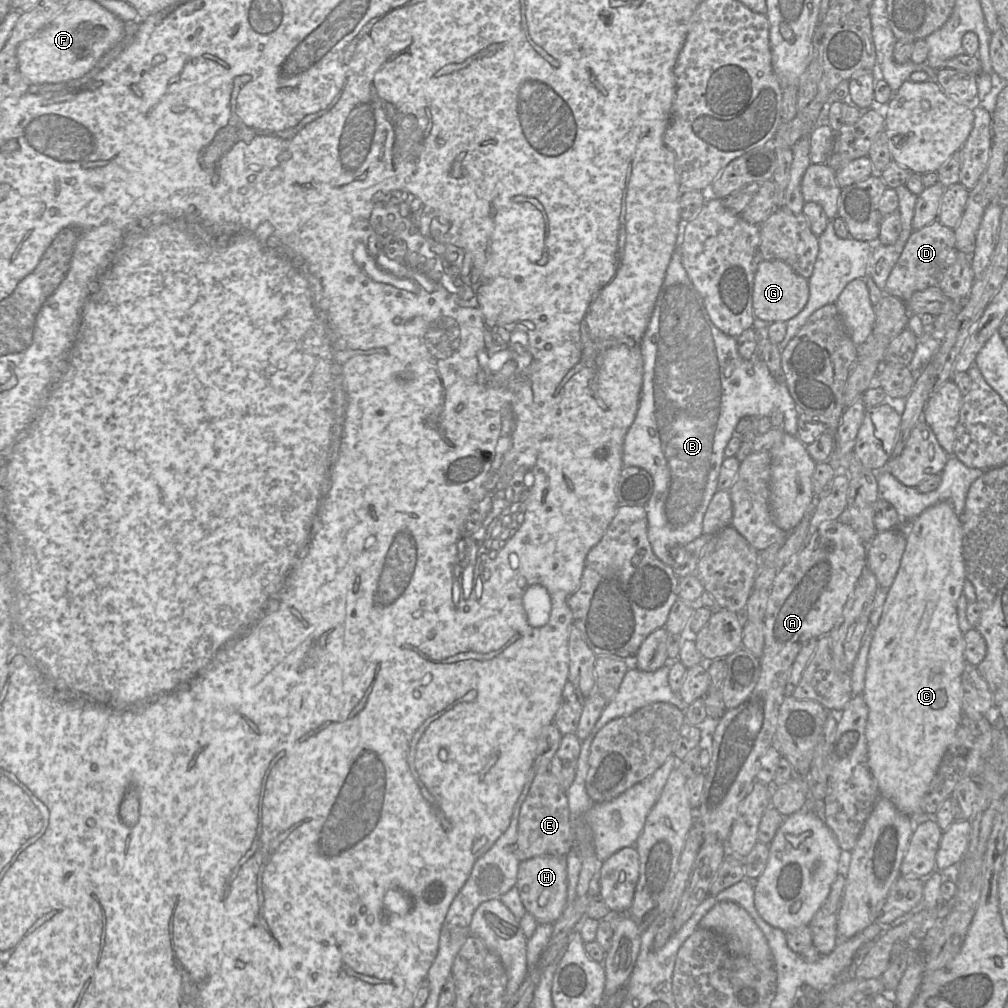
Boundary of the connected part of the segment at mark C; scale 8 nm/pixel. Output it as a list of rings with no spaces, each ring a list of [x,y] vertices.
[[[940,502],[925,509],[912,522],[904,523],[902,526],[906,528],[906,548],[895,580],[887,590],[883,611],[879,623],[874,630],[873,639],[868,652],[865,685],[862,697],[868,707],[868,719],[865,729],[868,766],[877,783],[879,795],[880,797],[890,800],[900,812],[911,817],[912,815],[923,813],[921,811],[921,801],[936,774],[944,754],[955,737],[957,727],[962,718],[962,673],[967,662],[964,657],[964,634],[961,632],[958,624],[957,602],[959,597],[963,594],[966,576],[962,547],[962,525],[959,516],[956,515],[953,506],[949,502]]]

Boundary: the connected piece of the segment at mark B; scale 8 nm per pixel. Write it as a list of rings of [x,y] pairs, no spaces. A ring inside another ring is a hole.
[[[678,248],[675,249],[672,254],[663,284],[655,301],[653,312],[643,335],[641,354],[643,358],[642,386],[634,420],[624,438],[621,462],[623,466],[636,466],[645,469],[653,479],[653,491],[650,499],[644,506],[648,520],[648,540],[656,557],[672,568],[683,546],[703,534],[704,515],[713,495],[718,491],[718,477],[722,462],[725,458],[724,450],[729,440],[734,435],[734,430],[739,420],[745,416],[755,416],[757,418],[763,416],[769,417],[772,410],[780,410],[784,414],[783,431],[790,435],[797,436],[799,409],[790,395],[785,382],[782,379],[773,377],[766,363],[761,358],[743,359],[738,353],[737,339],[723,333],[713,324],[705,308],[702,297],[694,287],[683,267],[681,254]]]

